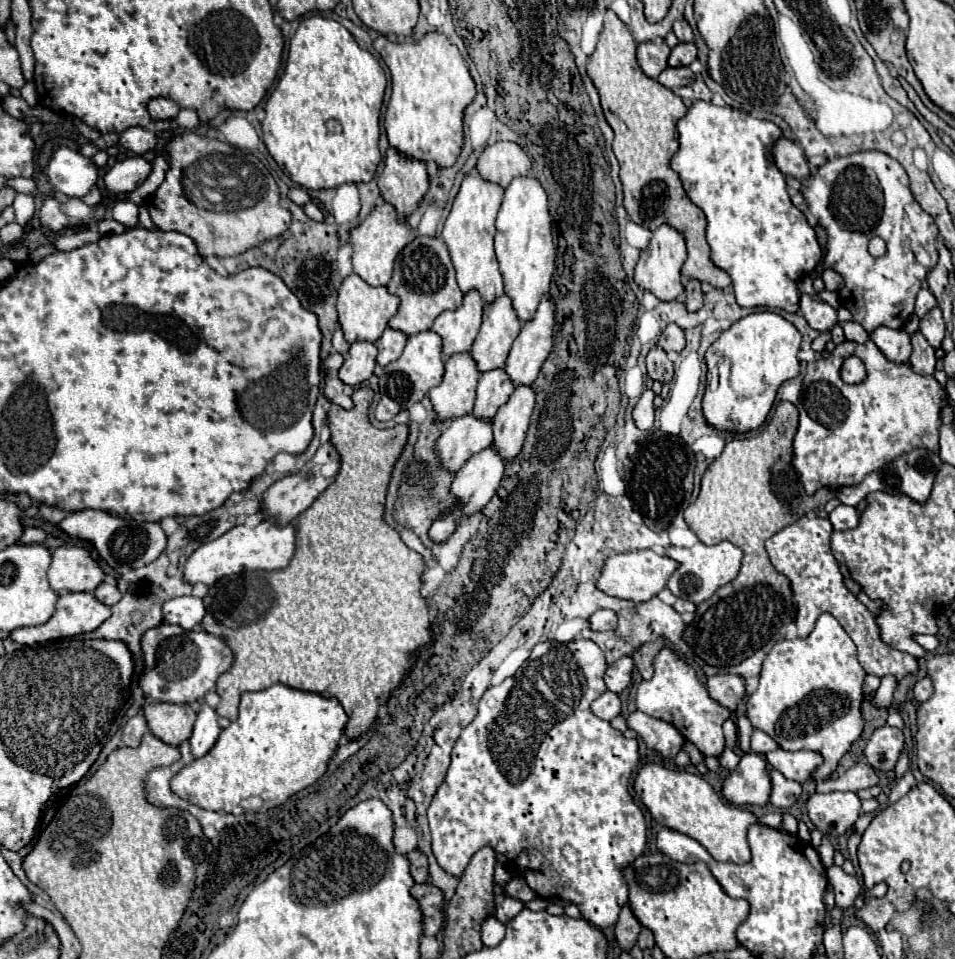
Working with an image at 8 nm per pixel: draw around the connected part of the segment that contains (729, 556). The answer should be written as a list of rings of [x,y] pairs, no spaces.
[[[671,522],[667,529],[671,545],[667,548],[665,554],[669,558],[673,558],[673,560],[679,562],[679,568],[669,578],[667,588],[677,598],[683,598],[683,600],[691,600],[695,604],[701,604],[701,602],[709,600],[717,588],[725,586],[727,582],[731,582],[737,576],[737,572],[741,568],[743,552],[735,544],[731,544],[727,540],[723,540],[719,544],[713,544],[713,546],[707,546],[707,544],[703,544],[695,533],[690,530],[686,522],[685,524],[684,527],[673,526]]]

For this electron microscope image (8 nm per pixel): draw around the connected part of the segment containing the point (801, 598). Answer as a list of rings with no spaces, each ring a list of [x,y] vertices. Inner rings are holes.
[[[801,516],[797,522],[789,524],[787,528],[781,528],[765,542],[773,566],[791,580],[791,588],[795,592],[795,600],[799,606],[795,620],[799,628],[799,638],[807,638],[815,628],[815,620],[823,612],[829,612],[839,620],[843,630],[855,642],[859,664],[865,668],[865,672],[875,674],[879,678],[891,674],[899,682],[903,676],[913,674],[917,670],[917,660],[915,656],[895,650],[887,642],[883,642],[879,626],[875,622],[875,614],[871,614],[867,606],[859,602],[851,590],[847,590],[847,586],[843,584],[839,562],[831,552],[831,532],[833,528],[829,520],[819,516]]]

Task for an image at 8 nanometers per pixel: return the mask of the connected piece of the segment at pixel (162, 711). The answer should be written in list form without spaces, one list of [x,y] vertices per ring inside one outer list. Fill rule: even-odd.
[[[145,704],[149,730],[165,744],[179,746],[189,740],[197,712],[189,704]]]

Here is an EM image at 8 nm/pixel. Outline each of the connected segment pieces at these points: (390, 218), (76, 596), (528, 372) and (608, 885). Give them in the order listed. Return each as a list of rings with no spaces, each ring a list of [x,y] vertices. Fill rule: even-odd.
[[[383,202],[381,206],[375,206],[371,214],[351,230],[351,242],[355,246],[353,250],[353,272],[359,274],[367,284],[371,286],[385,286],[393,276],[393,264],[397,254],[415,238],[413,228],[397,218],[397,212],[391,204]]]
[[[65,592],[65,594],[59,596],[57,610],[47,624],[33,626],[33,628],[17,628],[17,630],[11,632],[9,638],[19,642],[19,644],[27,644],[27,646],[37,644],[37,642],[57,640],[57,638],[69,638],[69,636],[85,634],[85,632],[91,632],[91,630],[99,628],[109,616],[111,616],[111,608],[107,604],[99,602],[91,592]]]
[[[545,294],[539,302],[535,316],[521,324],[519,336],[515,338],[505,370],[519,384],[533,384],[541,364],[547,360],[553,348],[553,326],[555,326],[555,300]]]
[[[573,640],[567,644],[557,644],[557,642],[539,642],[529,660],[507,680],[503,680],[497,686],[491,686],[479,702],[479,712],[477,718],[463,728],[459,740],[453,746],[451,752],[451,764],[445,774],[443,784],[437,788],[435,796],[431,798],[431,804],[427,808],[427,818],[429,818],[429,828],[433,836],[433,854],[443,870],[447,870],[453,876],[461,876],[465,866],[469,864],[471,856],[483,848],[483,846],[493,846],[497,854],[507,854],[509,860],[515,864],[511,866],[515,872],[519,872],[527,884],[537,892],[541,898],[563,898],[579,906],[581,914],[585,920],[595,924],[597,928],[609,928],[617,922],[617,916],[627,902],[627,882],[623,880],[623,872],[629,864],[635,862],[645,852],[647,846],[647,826],[645,826],[645,816],[641,808],[635,804],[633,796],[629,794],[629,780],[631,774],[639,762],[639,746],[637,738],[625,738],[619,730],[615,730],[607,720],[597,718],[591,710],[589,704],[595,700],[595,696],[601,696],[607,686],[603,682],[603,674],[607,670],[607,662],[603,656],[603,650],[593,642],[593,640]]]

